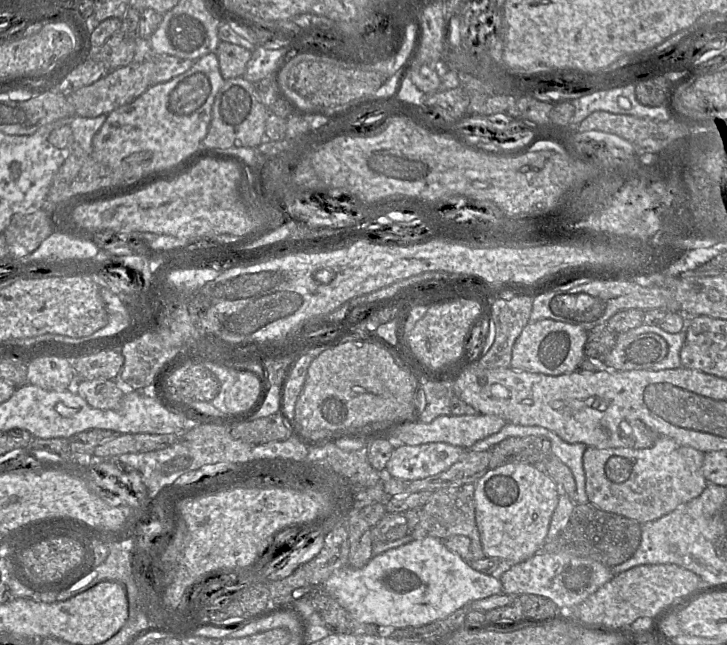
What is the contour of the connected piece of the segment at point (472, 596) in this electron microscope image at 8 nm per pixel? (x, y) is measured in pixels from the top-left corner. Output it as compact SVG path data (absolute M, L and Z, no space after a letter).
M425 537L378 554L362 568L350 565L335 570L323 583L323 592L336 600L352 617L382 627L422 626L448 617L471 602L503 592L500 579L473 569L468 561L448 549L442 539Z

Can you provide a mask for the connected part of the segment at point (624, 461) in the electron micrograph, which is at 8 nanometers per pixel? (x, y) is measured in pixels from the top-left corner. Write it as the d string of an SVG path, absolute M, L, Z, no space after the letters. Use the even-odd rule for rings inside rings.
M659 439L649 448L588 446L583 455L583 465L589 501L604 511L620 514L640 522L658 519L703 492L707 485L707 479L702 473L704 456L704 452L677 443L672 439Z

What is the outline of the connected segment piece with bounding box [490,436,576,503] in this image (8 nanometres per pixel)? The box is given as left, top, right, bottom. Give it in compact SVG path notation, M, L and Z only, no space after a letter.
M543 436L509 437L491 449L490 470L500 465L520 462L536 466L548 474L559 486L560 495L567 494L575 503L576 481L570 468L553 452L549 439Z

